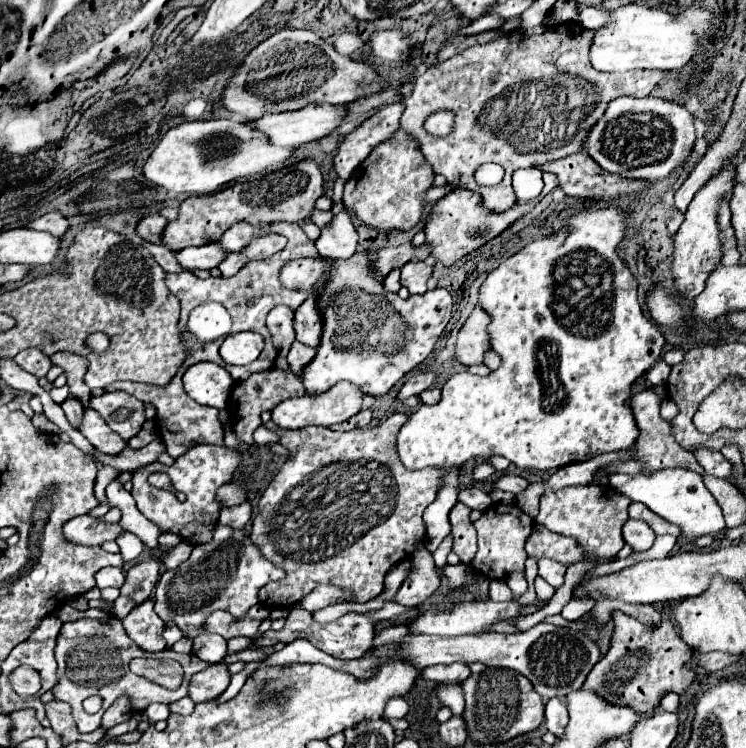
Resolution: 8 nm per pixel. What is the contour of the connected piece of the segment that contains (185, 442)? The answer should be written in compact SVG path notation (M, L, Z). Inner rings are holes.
M124 382L124 384L120 384L120 388L126 388L128 392L132 392L140 400L150 400L150 402L156 404L156 408L158 408L156 422L158 422L158 426L162 430L162 440L164 440L170 456L178 458L194 442L216 444L216 446L224 444L222 442L224 428L222 428L222 422L218 418L218 414L220 414L218 408L202 406L196 400L188 398L186 394L168 394L168 384L166 386L154 386L154 384L130 384L130 382Z

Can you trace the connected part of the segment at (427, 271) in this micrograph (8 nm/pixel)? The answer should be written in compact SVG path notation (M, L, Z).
M412 260L402 266L400 282L410 290L410 294L424 294L426 282L432 276L432 264L426 260Z

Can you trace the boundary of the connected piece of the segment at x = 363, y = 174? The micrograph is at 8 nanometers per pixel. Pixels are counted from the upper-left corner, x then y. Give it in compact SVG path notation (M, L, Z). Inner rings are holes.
M398 130L390 142L378 144L368 158L354 170L350 180L344 186L344 204L348 210L352 210L364 224L378 228L378 230L410 230L422 220L422 208L426 202L422 202L420 194L432 186L434 172L428 166L422 152L418 152L418 146L414 140L406 136L406 132Z

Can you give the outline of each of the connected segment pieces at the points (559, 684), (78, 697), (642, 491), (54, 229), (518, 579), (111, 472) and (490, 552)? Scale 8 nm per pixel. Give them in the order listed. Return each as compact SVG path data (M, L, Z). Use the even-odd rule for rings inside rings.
M394 624L382 628L376 638L372 648L378 644L388 642L402 642L402 658L410 660L418 668L434 666L434 664L452 664L452 662L462 662L462 664L472 664L472 662L482 662L486 666L498 666L498 668L510 668L520 674L524 674L532 684L534 690L544 698L560 696L564 698L568 692L578 690L592 666L600 660L600 650L598 646L580 630L570 630L570 628L560 628L552 624L536 624L534 628L520 632L520 634L504 634L504 632L490 632L490 634L480 634L480 636L454 636L454 638L442 638L442 636L406 636L406 626L404 624Z
M78 618L74 622L64 622L60 634L58 634L58 640L56 640L56 648L54 648L54 654L56 654L56 662L58 662L58 684L56 688L52 690L54 694L54 700L60 700L60 702L66 702L70 704L72 708L72 716L74 716L74 722L78 726L80 732L92 732L100 726L100 718L102 714L120 698L120 696L126 696L128 702L130 702L130 710L132 712L142 712L148 704L154 704L154 702L162 702L162 704L170 704L182 696L186 696L186 688L190 684L190 678L200 672L202 668L206 668L206 662L202 662L198 656L190 656L190 654L180 654L180 652L174 652L174 650L162 650L160 654L154 652L154 656L146 656L148 652L138 648L138 644L134 644L126 630L122 628L122 622L116 620L116 618L100 618L100 620L92 620L92 618ZM134 656L146 656L146 658L160 658L160 660L178 660L182 666L184 666L184 680L182 680L182 686L178 690L166 690L158 684L152 684L140 676L134 676L128 668L130 660ZM92 694L98 694L102 696L102 708L88 716L84 710L82 710L82 700L92 696Z
M664 468L658 472L638 472L638 474L610 474L610 486L616 492L628 496L634 502L646 504L654 514L662 516L670 524L680 528L680 536L696 540L704 534L718 534L726 528L722 510L710 490L704 486L700 474L686 468Z
M48 212L48 214L44 214L44 216L36 218L36 220L30 220L26 226L34 228L34 230L50 232L52 236L62 236L66 232L66 228L68 228L68 220L58 212Z
M512 574L506 578L510 590L514 592L514 596L522 596L526 592L526 580L524 580L524 574Z
M102 464L102 468L98 470L96 496L98 496L98 500L100 500L100 506L102 506L102 508L108 508L108 504L106 504L106 496L104 496L104 488L106 488L106 484L110 484L116 476L118 476L118 470L116 470L116 468L112 468L112 466L108 466L108 464Z
M492 504L484 516L480 516L474 522L477 532L476 556L472 568L486 576L486 578L504 578L510 572L524 572L524 562L526 562L526 552L524 552L524 542L530 536L532 530L532 520L526 516L516 504Z

